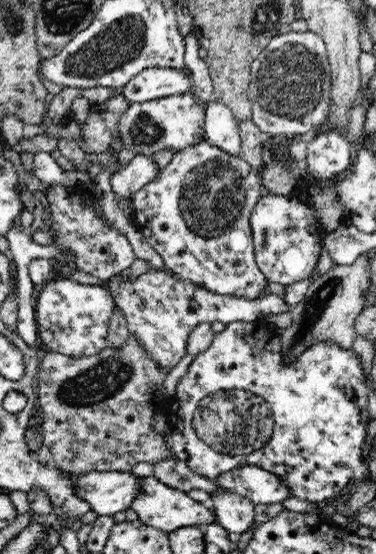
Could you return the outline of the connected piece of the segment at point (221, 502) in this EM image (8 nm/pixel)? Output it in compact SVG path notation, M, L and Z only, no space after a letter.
M216 484L216 489L209 494L209 501L215 522L229 533L242 534L252 527L255 504L248 498Z

